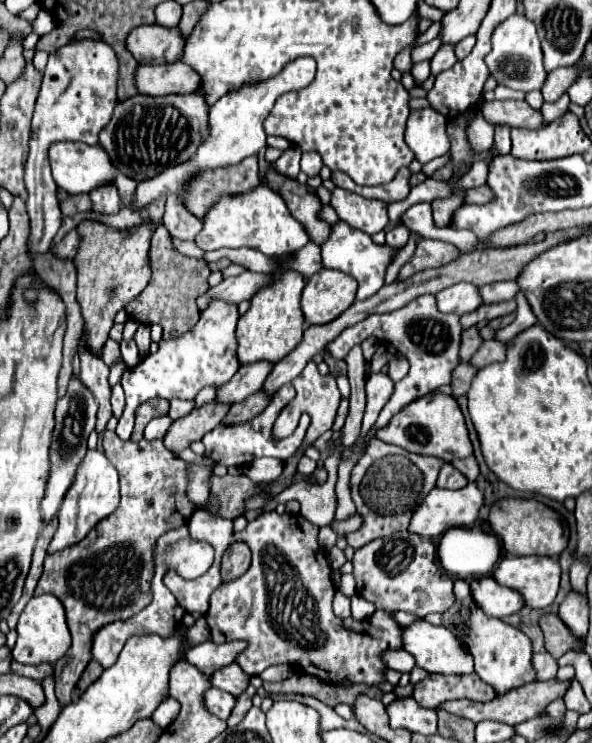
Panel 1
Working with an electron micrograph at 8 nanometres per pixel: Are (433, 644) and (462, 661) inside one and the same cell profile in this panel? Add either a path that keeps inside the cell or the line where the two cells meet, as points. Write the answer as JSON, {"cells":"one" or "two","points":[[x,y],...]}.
{"cells":"one","points":[[450,661]]}

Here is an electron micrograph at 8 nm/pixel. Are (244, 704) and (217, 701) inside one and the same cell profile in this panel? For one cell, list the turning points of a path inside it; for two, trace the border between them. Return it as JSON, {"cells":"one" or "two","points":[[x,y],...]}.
{"cells":"two","points":[[226,721],[228,721],[228,718],[230,717],[230,714],[232,713],[234,706],[236,706],[237,697]]}

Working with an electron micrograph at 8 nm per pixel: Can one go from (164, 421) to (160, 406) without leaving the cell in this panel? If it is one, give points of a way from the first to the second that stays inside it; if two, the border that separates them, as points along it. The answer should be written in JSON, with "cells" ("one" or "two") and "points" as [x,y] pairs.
{"cells":"two","points":[[143,439],[144,428],[146,427],[146,424],[150,422],[150,420],[153,420],[158,416],[168,415]]}

